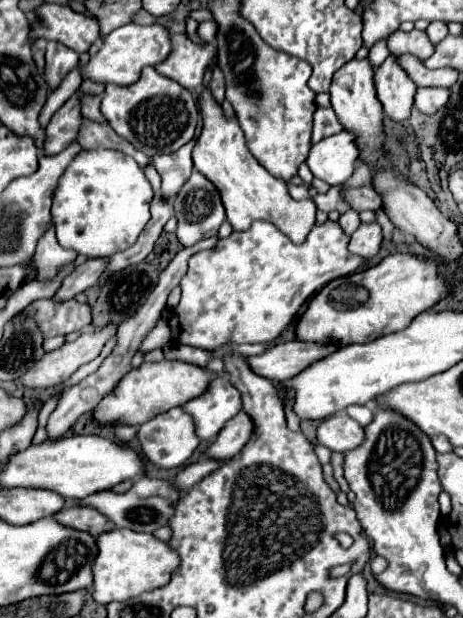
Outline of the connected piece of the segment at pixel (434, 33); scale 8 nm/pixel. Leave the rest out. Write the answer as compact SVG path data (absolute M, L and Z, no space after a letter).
M433 21L433 23L429 23L429 27L427 27L427 35L429 35L429 41L431 41L431 43L439 43L441 37L447 35L447 25L441 23L441 21Z

